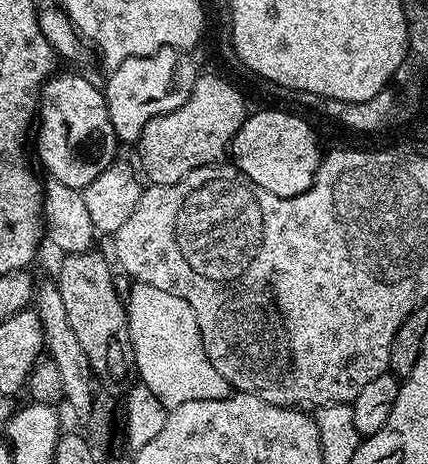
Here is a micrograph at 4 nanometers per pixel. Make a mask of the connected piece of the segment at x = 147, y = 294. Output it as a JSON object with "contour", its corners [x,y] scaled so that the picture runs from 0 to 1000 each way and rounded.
{"contour":[[[350,614],[308,616],[301,640],[297,631],[297,672],[301,677],[301,739],[306,778],[322,804],[327,828],[339,830],[371,860],[388,884],[418,877],[428,869],[446,869],[456,860],[512,860],[533,856],[540,834],[502,791],[493,791],[493,774],[484,774],[484,756],[474,748],[474,731],[465,722],[465,696],[456,696],[456,670],[416,631],[371,627],[371,619]]]}

